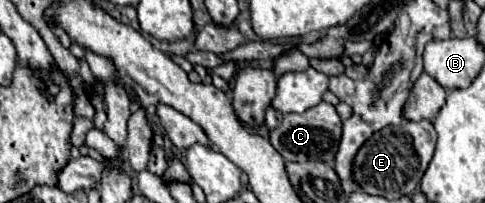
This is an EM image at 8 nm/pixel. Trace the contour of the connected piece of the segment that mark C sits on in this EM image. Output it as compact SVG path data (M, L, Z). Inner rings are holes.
M321 102L301 114L285 114L281 124L271 130L271 144L273 148L289 162L307 162L307 160L321 160L331 164L339 150L341 140L341 118L333 104Z

